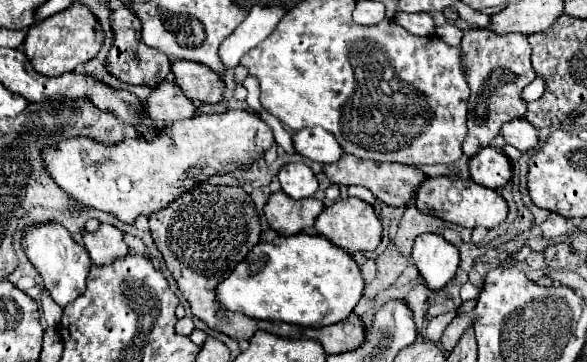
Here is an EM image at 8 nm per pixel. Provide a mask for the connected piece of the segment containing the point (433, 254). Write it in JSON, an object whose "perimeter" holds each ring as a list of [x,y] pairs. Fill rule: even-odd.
{"perimeter":[[[420,234],[412,248],[412,260],[432,292],[440,292],[454,276],[460,264],[460,252],[440,234]]]}

